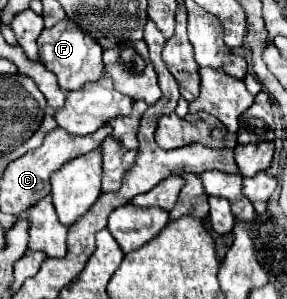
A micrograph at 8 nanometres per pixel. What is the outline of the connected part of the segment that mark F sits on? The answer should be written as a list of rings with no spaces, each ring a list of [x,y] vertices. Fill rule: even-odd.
[[[63,19],[55,27],[43,29],[37,43],[39,43],[39,57],[41,57],[39,61],[57,75],[61,89],[65,89],[65,91],[81,89],[85,83],[99,81],[103,77],[101,45],[97,45],[97,41],[93,41],[93,37],[89,37],[89,33],[77,29],[77,25],[73,21]]]

